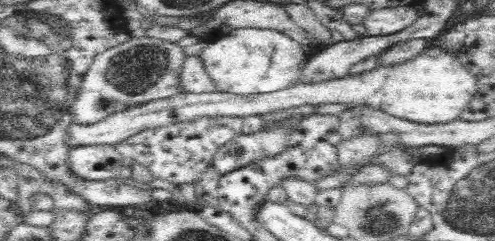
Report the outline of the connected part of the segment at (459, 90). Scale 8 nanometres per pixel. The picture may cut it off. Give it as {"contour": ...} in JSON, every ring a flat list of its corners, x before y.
{"contour":[[440,46,428,47,406,62,396,66,377,65,362,74,347,74,334,80,324,80,314,84,302,84,299,80,288,88,268,94,238,95,212,92,174,94,170,98,154,99,144,106,136,106,124,112,110,115,90,126,72,122,66,130,66,143,70,147,101,146,115,147,118,142,140,134,142,130,154,130,162,126,172,126,178,122,192,122,196,118,246,118,252,115,288,114,294,106,312,104,330,109,357,109,370,106,401,120,417,124,441,124,459,119,461,113,476,94,476,77,460,61]]}

